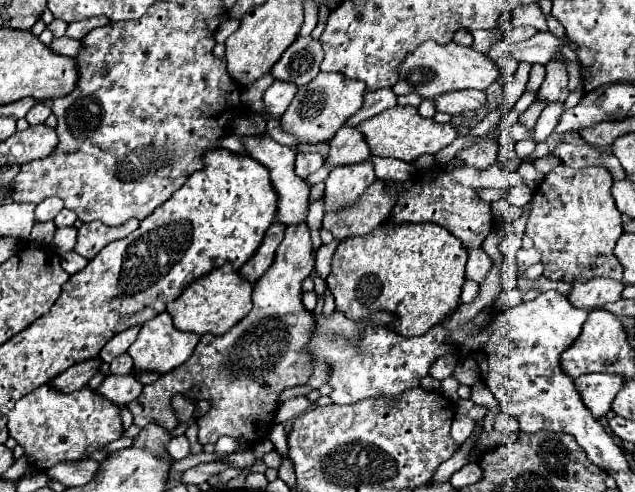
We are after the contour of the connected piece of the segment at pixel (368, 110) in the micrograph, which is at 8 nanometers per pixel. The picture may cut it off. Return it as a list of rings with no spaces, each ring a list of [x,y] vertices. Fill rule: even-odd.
[[[379,89],[379,91],[369,91],[365,93],[365,103],[363,107],[351,117],[347,119],[345,125],[359,125],[365,119],[371,119],[375,115],[379,115],[381,111],[395,107],[397,105],[397,95],[391,89]]]

